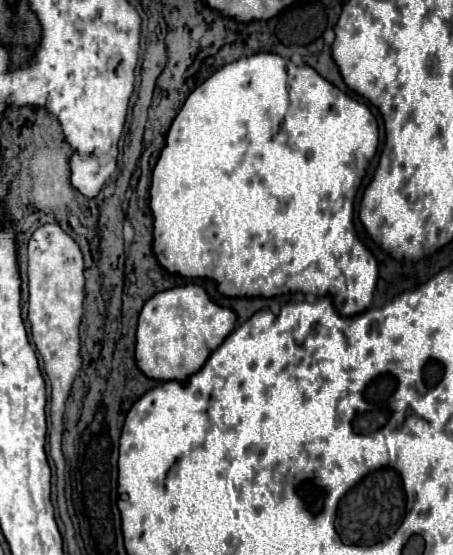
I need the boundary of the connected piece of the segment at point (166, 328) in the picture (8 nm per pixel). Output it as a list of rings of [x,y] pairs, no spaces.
[[[189,284],[189,286],[175,286],[163,292],[157,292],[153,298],[149,298],[139,314],[139,326],[137,326],[137,348],[135,358],[137,366],[143,370],[145,376],[155,380],[187,380],[191,374],[195,374],[207,360],[207,356],[229,336],[237,320],[237,314],[231,308],[223,308],[211,300],[205,286]]]

